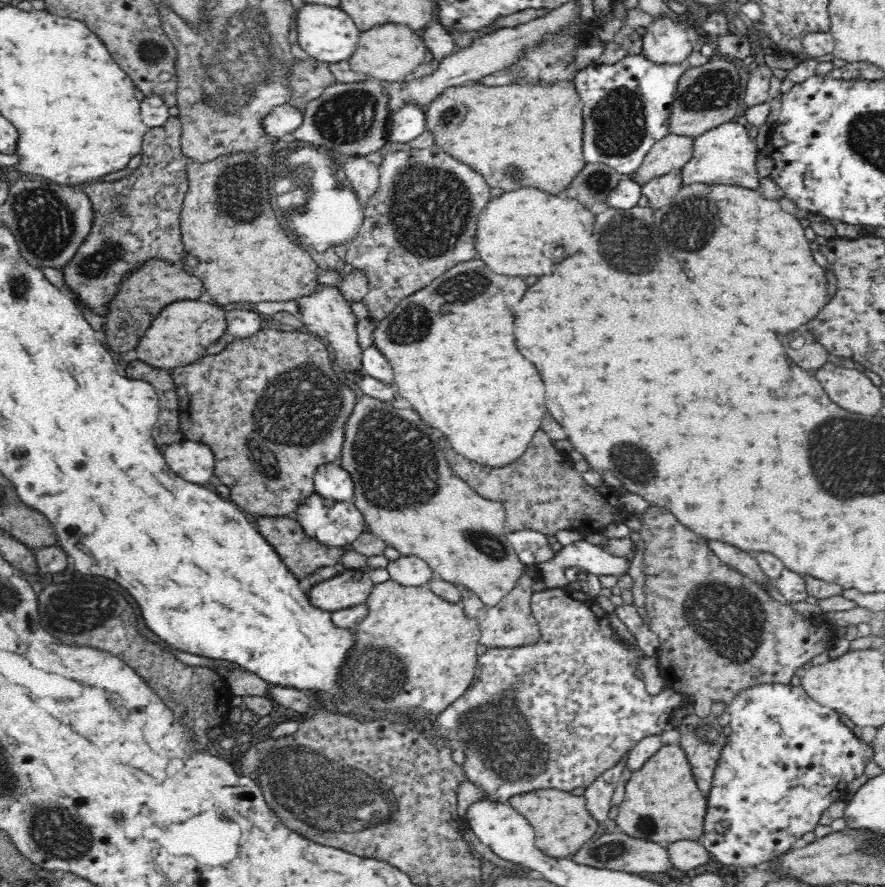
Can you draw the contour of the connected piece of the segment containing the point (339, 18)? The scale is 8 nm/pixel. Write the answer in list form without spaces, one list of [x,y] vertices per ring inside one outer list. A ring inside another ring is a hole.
[[[305,2],[295,14],[298,44],[312,58],[330,64],[348,61],[354,54],[361,31],[354,24],[352,17],[340,7],[320,6]]]

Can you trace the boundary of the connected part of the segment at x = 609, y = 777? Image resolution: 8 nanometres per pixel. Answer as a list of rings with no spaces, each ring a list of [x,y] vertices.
[[[623,759],[585,788],[583,797],[586,799],[587,809],[598,823],[604,822],[608,818],[608,812],[613,806],[612,794],[614,794],[614,789],[625,766],[626,761]]]

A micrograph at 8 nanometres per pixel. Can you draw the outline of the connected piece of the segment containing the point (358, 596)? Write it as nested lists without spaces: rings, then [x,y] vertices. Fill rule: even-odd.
[[[345,568],[339,575],[309,586],[308,590],[314,606],[333,613],[364,603],[373,586],[367,569]]]

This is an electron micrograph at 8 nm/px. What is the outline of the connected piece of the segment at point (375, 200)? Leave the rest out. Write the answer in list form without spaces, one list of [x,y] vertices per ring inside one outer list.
[[[435,144],[423,149],[390,151],[379,166],[379,185],[365,204],[365,216],[356,238],[338,245],[335,251],[346,267],[363,270],[368,277],[369,293],[362,303],[368,307],[368,317],[375,322],[386,318],[398,302],[445,273],[458,262],[478,256],[476,252],[476,222],[490,200],[490,186],[482,174],[464,162],[444,153]]]

